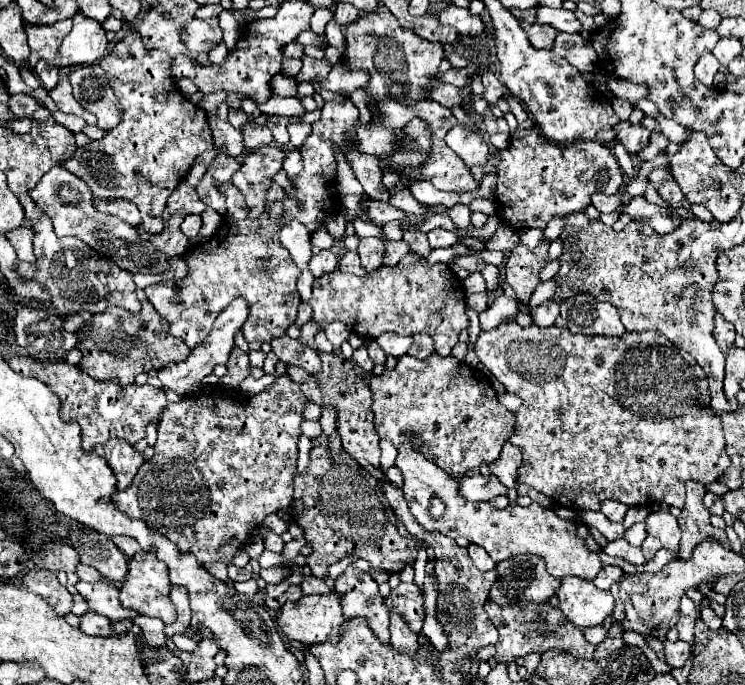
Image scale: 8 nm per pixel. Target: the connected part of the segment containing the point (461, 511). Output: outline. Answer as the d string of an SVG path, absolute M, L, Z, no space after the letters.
M407 431L407 441L397 447L399 455L395 459L395 467L403 473L403 493L409 505L409 511L417 519L421 527L427 531L439 531L447 537L463 537L469 543L483 547L489 557L499 563L507 557L519 553L531 553L545 559L549 567L553 567L553 577L563 579L569 575L583 577L585 581L593 581L597 571L601 569L601 561L597 553L587 553L585 541L575 533L575 523L561 519L553 509L541 507L539 503L531 503L527 507L509 505L505 509L495 509L487 501L467 501L459 497L459 485L455 485L455 477L439 469L439 465L427 459L419 451L419 443L415 443L413 433Z

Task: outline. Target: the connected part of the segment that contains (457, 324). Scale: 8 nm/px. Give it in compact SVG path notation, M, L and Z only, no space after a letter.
M409 253L395 267L381 267L365 277L341 271L319 277L313 283L309 305L313 307L313 319L321 327L331 321L341 321L351 333L361 337L375 339L387 331L399 335L427 333L435 341L435 351L443 357L451 353L461 329L469 327L463 281L457 279L449 265L427 265L427 261L415 253Z

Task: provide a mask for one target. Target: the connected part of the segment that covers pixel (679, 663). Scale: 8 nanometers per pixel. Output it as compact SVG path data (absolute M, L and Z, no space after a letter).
M665 641L665 663L669 667L683 667L687 657L691 653L691 645L687 645L685 641Z

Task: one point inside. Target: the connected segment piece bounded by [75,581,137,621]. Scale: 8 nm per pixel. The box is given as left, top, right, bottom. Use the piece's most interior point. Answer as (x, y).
(103, 597)

